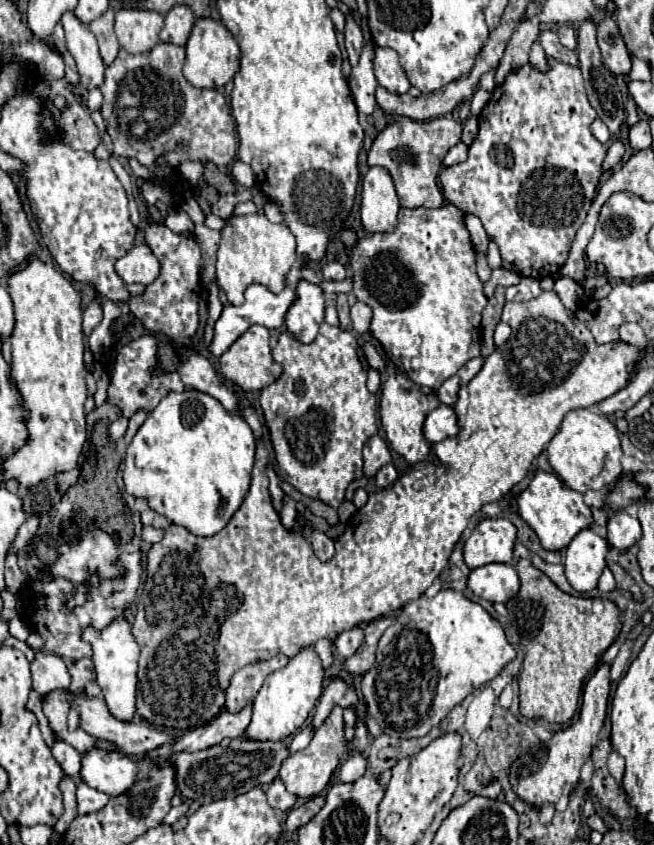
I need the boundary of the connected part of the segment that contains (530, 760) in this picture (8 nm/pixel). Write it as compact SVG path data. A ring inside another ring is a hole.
M601 664L595 674L589 678L589 682L583 688L583 702L579 720L571 726L555 732L543 746L535 746L527 750L523 756L515 760L511 766L511 784L517 796L533 806L543 806L545 802L557 804L557 800L565 794L571 794L573 788L579 782L579 770L591 756L593 746L599 740L599 730L603 728L605 714L607 714L607 698L611 690L611 676L609 676L611 664Z

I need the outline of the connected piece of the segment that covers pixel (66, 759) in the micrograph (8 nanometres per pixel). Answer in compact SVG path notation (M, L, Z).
M53 736L53 756L55 760L61 764L61 768L65 770L65 774L69 774L71 778L79 778L79 768L81 768L81 754L69 746L67 742L59 740L57 736Z

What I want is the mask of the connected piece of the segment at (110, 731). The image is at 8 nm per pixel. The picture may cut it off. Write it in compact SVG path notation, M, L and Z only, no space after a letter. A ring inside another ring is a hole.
M79 692L79 694L71 694L71 704L75 706L75 710L79 712L79 722L83 718L83 730L87 734L91 734L93 738L99 738L99 740L105 740L105 742L111 742L115 744L119 750L123 750L125 754L145 754L149 750L155 750L167 742L173 742L177 740L175 734L169 734L165 730L157 730L155 726L147 724L147 722L139 722L139 720L133 720L133 722L121 722L117 718L111 716L105 700L101 696L95 696L95 698L89 698L85 696L85 692Z

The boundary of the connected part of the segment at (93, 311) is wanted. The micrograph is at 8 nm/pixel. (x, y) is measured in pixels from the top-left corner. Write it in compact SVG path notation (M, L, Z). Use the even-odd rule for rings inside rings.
M91 300L87 304L87 308L83 310L83 332L85 336L89 336L93 332L93 328L103 320L103 310L101 310L101 304L99 300Z

